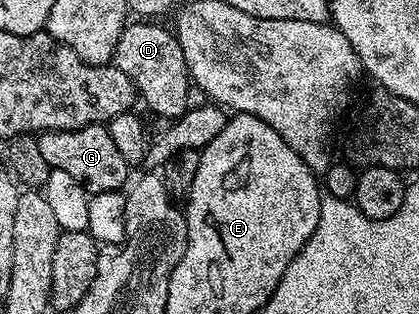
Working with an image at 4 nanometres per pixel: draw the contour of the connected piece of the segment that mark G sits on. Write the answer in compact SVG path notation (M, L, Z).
M105 125L81 126L78 130L48 130L37 135L36 139L41 155L47 160L50 169L68 172L72 180L86 189L87 195L122 190L127 185L126 177L132 174L132 168L124 156L120 156Z

